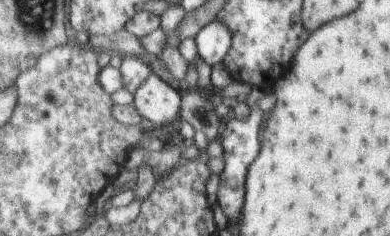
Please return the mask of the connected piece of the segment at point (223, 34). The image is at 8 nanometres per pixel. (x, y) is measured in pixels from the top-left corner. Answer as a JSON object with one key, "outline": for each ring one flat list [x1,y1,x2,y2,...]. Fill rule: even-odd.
{"outline":[[222,20,206,24,195,37,198,55,212,67,224,61,233,46,232,30]]}

